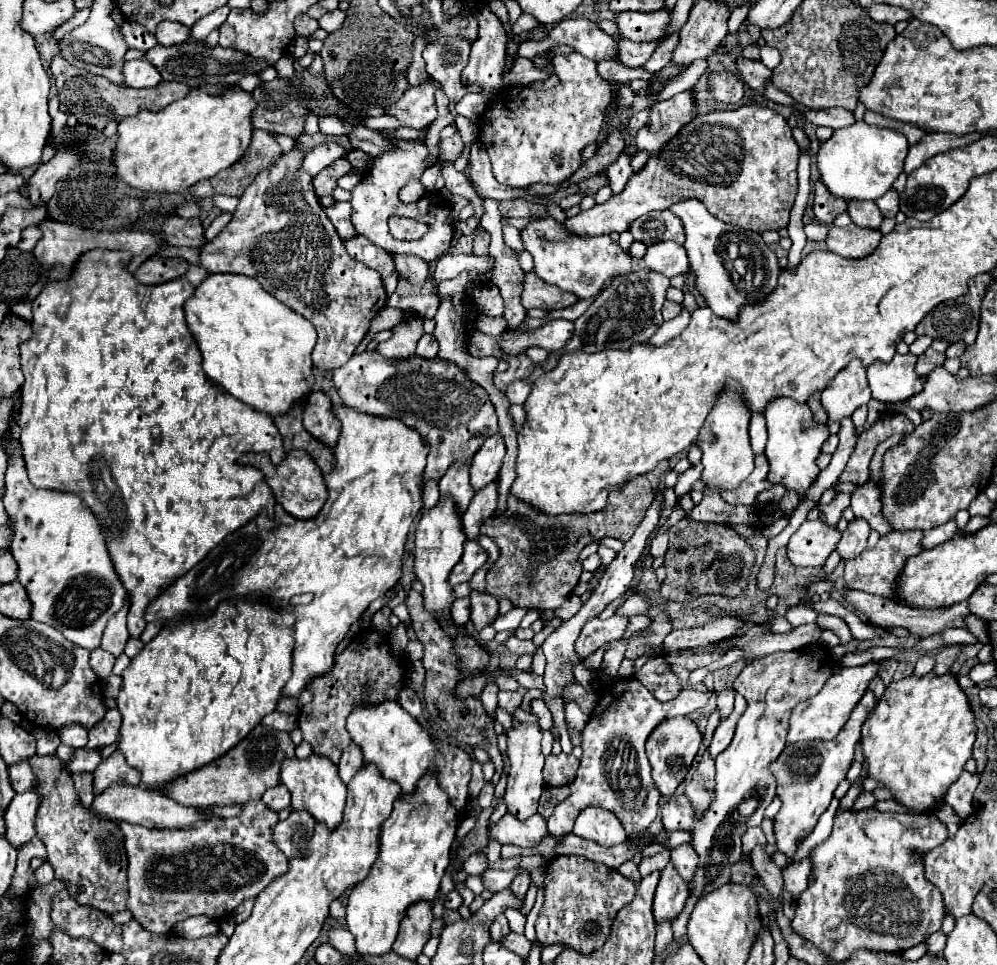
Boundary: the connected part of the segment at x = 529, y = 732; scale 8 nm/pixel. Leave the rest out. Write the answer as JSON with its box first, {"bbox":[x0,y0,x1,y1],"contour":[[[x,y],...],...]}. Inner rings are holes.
{"bbox":[503,723,545,821],"contour":[[[519,723],[519,727],[511,727],[507,733],[507,755],[511,761],[509,777],[507,777],[507,793],[503,801],[507,803],[507,809],[511,815],[519,817],[521,821],[537,813],[537,801],[543,791],[543,765],[545,757],[541,753],[541,727],[539,723]]]}

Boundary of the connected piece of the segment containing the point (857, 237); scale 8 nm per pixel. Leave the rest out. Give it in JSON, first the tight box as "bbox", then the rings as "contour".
{"bbox":[827,225,883,259],"contour":[[[847,225],[847,227],[829,227],[827,235],[827,247],[829,251],[849,257],[849,259],[859,259],[867,257],[873,253],[881,241],[883,233],[879,229],[869,229],[869,227],[857,227],[857,225]]]}

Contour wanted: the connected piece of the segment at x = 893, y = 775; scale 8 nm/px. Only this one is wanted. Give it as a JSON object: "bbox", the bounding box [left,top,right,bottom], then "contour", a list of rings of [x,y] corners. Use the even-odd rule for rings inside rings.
{"bbox":[861,671,975,813],"contour":[[[933,671],[923,677],[909,675],[901,681],[893,681],[885,689],[883,697],[877,701],[875,709],[863,723],[861,747],[867,759],[865,767],[869,769],[869,775],[881,781],[893,793],[893,797],[911,813],[935,811],[943,805],[945,791],[953,781],[957,781],[959,773],[965,767],[965,761],[971,757],[975,733],[975,715],[971,711],[967,693],[957,683],[957,675],[935,675]]]}

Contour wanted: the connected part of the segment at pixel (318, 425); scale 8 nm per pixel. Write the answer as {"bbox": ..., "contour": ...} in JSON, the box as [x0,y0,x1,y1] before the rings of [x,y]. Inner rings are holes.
{"bbox":[303,391,341,449],"contour":[[[315,391],[315,393],[309,395],[307,405],[303,409],[303,427],[315,439],[319,439],[323,445],[327,445],[331,449],[337,443],[341,423],[339,423],[337,417],[333,417],[331,399],[325,393]]]}

